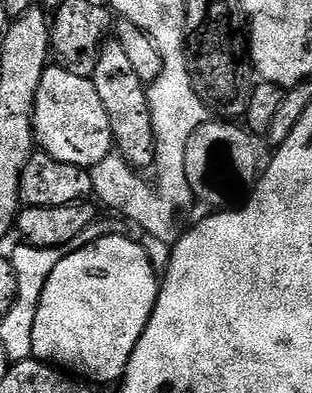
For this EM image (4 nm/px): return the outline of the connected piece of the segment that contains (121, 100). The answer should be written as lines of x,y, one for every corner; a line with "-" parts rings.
115,38
101,45
101,54
92,74
93,85
107,110
107,122
111,122
111,134
116,151
135,170
152,169
157,159
157,135
153,125
153,115
149,105
149,93
146,81
141,81
143,72
133,65
134,53
123,50

